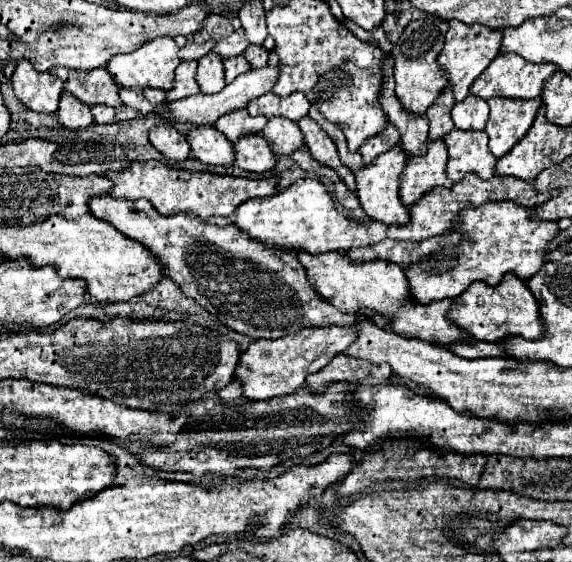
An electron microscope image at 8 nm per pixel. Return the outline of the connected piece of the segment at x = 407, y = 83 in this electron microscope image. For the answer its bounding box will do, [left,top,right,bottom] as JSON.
[391,16,447,116]

